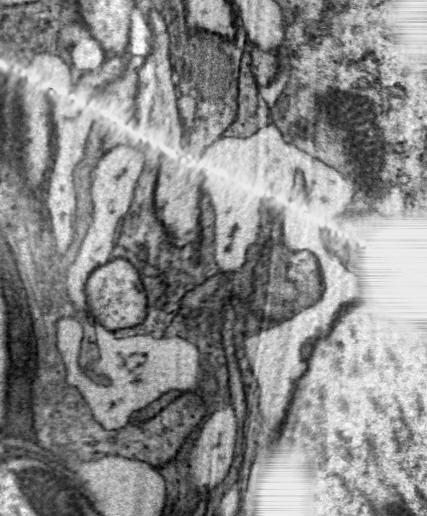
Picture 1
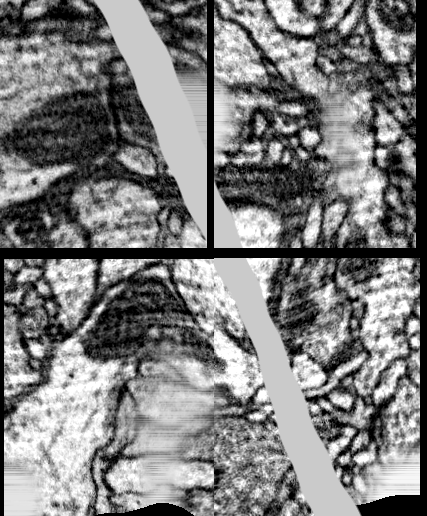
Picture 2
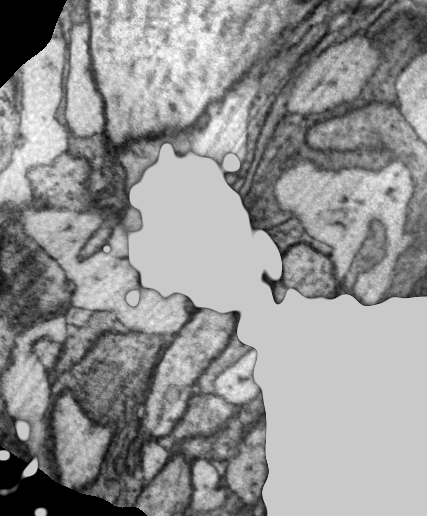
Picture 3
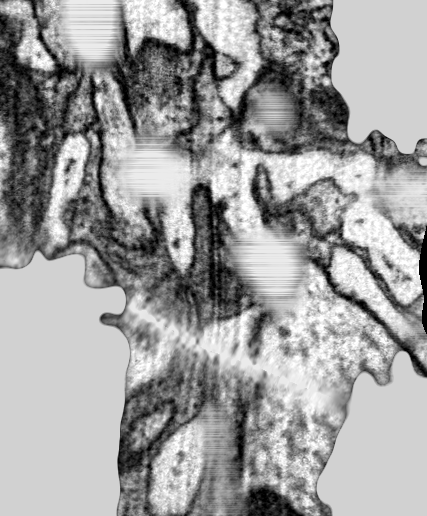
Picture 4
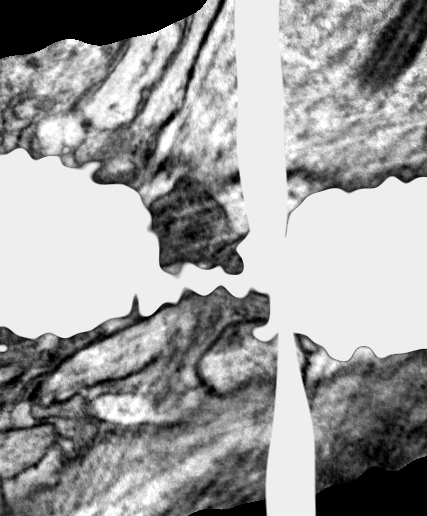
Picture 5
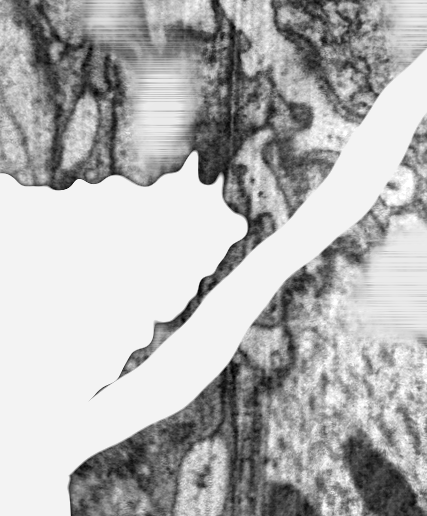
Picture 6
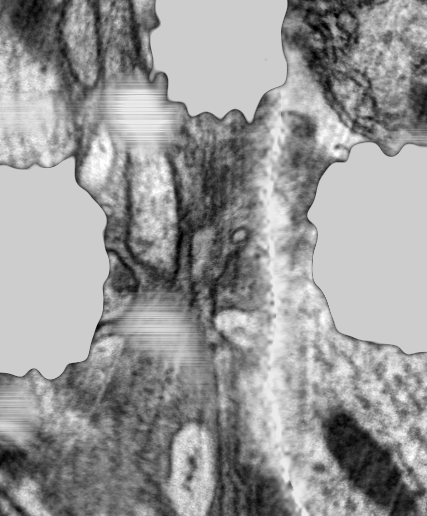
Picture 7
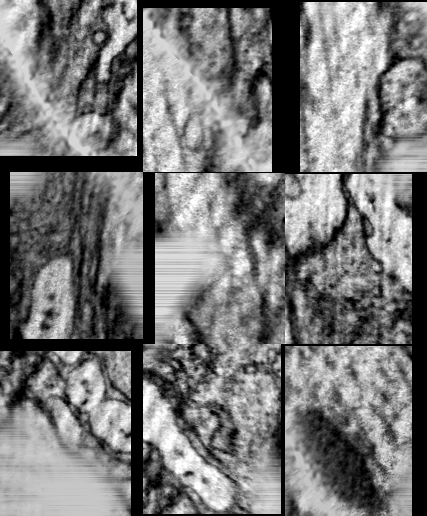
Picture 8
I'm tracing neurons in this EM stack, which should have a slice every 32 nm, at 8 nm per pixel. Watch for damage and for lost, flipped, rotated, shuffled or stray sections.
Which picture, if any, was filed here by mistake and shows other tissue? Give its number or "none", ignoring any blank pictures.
2

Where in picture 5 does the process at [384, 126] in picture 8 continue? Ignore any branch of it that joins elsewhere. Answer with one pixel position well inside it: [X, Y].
[255, 350]

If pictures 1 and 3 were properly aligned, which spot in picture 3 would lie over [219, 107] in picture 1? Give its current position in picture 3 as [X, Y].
[114, 353]

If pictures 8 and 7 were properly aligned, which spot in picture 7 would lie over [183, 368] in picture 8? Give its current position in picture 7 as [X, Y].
[331, 37]

